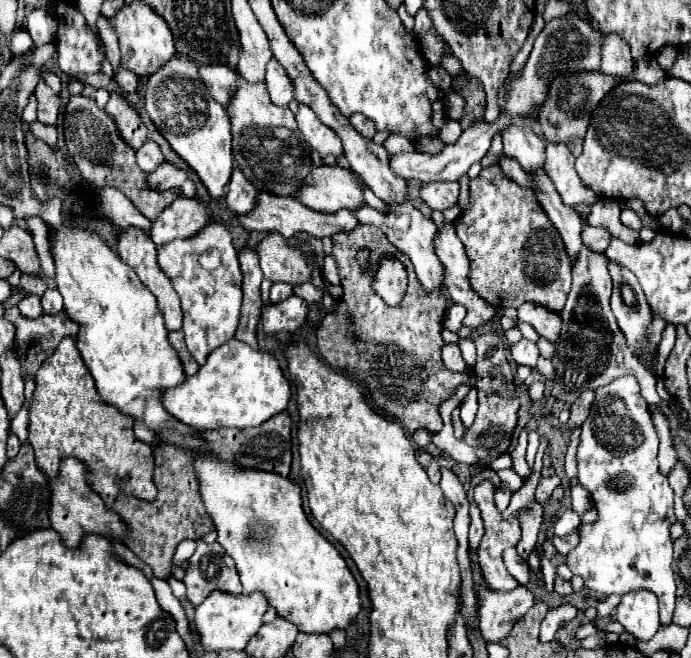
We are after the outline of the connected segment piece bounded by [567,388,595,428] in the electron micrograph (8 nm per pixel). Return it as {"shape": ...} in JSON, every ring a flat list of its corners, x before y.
{"shape":[[593,388,581,392,577,402,573,402,573,406,571,406,571,418,569,418,567,426,575,428,577,424,581,424,585,420,585,416,589,416,589,410,591,410,593,402,595,402,595,390]]}

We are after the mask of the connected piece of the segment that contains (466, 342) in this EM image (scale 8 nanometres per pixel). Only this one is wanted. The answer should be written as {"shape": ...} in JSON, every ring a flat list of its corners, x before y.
{"shape":[[461,338,459,348,461,348,463,356,465,356,467,366,473,368,473,364,475,364,475,344,473,344,473,340,471,340,471,338]]}

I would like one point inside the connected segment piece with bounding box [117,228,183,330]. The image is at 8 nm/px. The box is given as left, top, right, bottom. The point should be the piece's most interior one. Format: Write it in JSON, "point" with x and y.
{"point":[136,249]}

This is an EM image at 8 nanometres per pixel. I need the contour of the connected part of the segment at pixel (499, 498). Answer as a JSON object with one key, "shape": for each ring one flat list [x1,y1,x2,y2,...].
{"shape":[[501,484,501,486,497,488,497,494,495,494,497,508,499,508,499,510,505,510,505,508,509,506,509,498,511,498,511,490,509,490,505,484]]}

